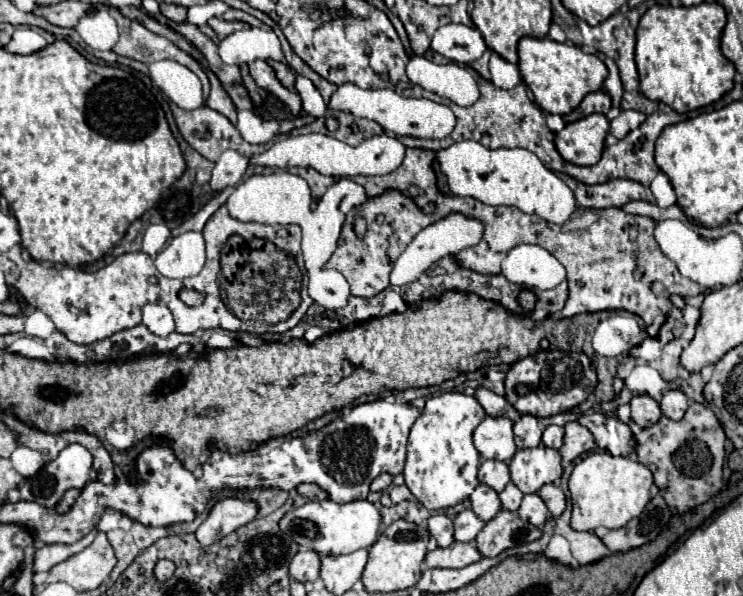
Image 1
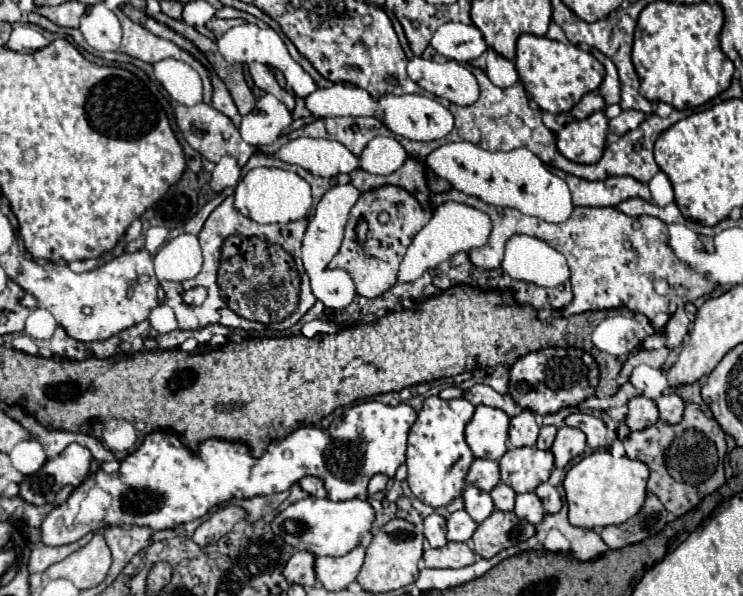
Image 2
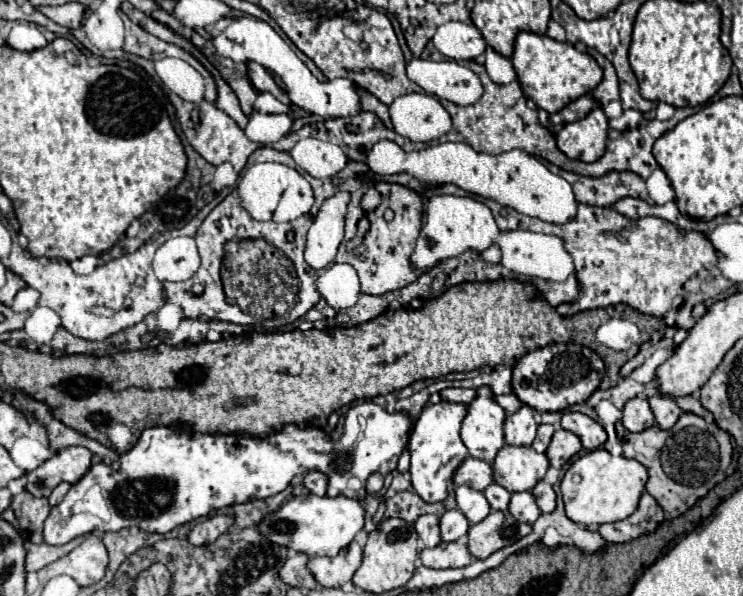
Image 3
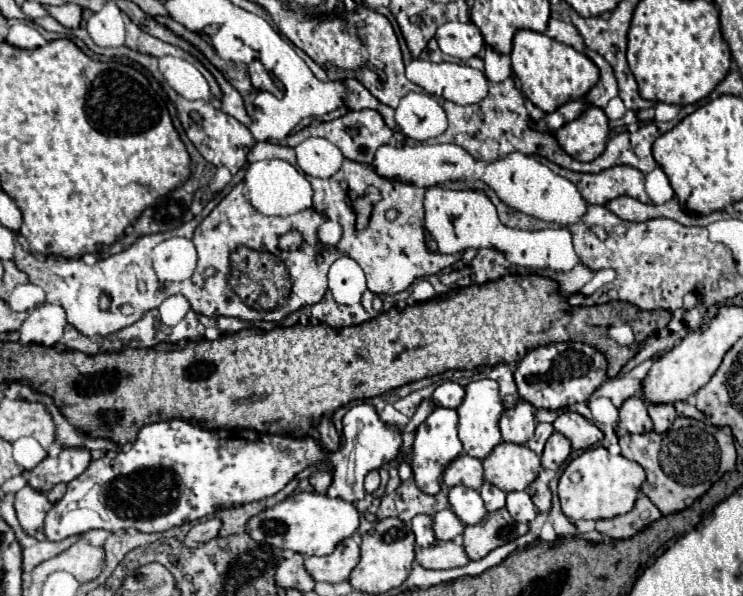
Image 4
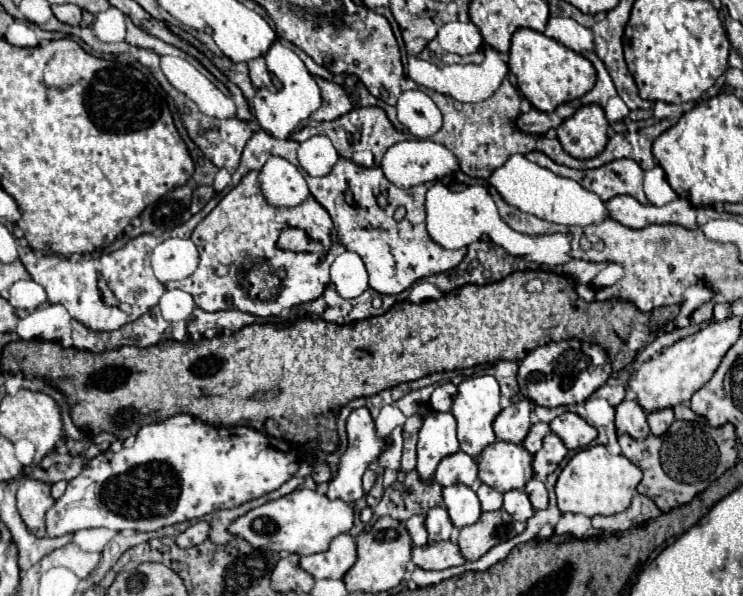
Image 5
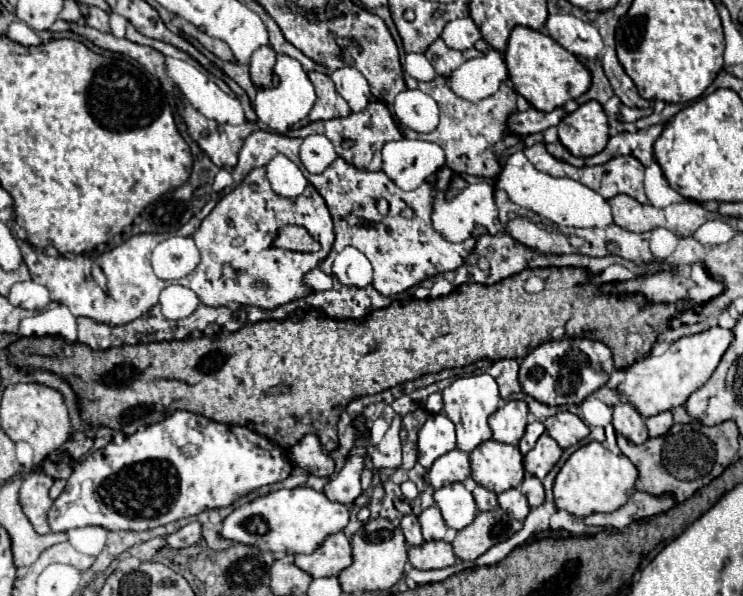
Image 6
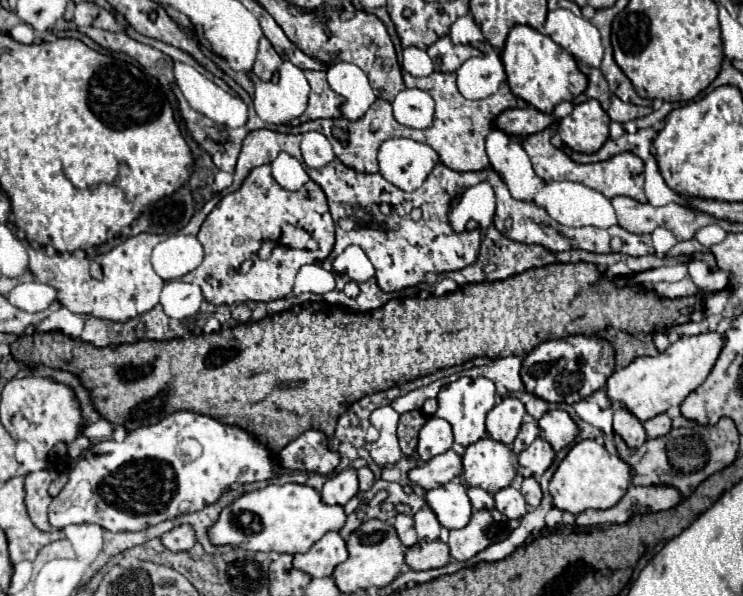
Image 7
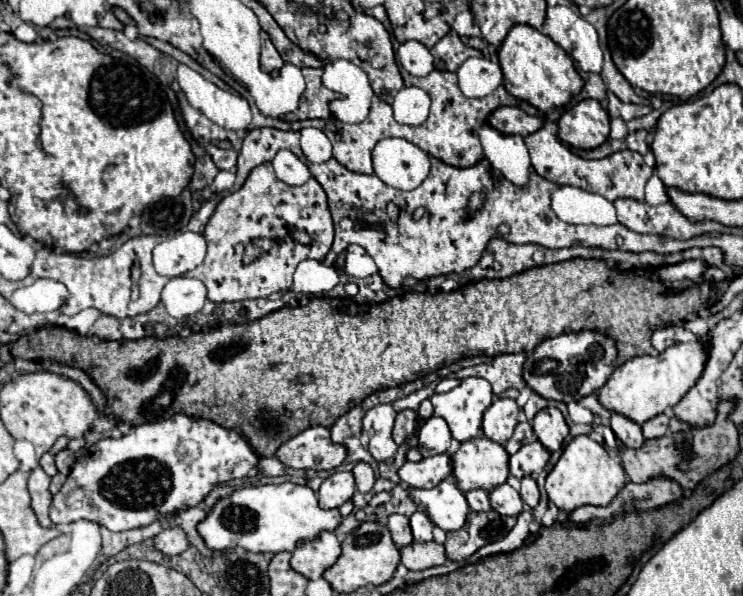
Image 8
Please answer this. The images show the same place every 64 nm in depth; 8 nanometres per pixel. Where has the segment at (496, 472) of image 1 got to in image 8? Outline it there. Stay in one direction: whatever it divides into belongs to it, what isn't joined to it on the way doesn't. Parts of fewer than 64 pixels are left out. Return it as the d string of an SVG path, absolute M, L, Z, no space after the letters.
M436 454L422 458L420 462L406 462L398 474L404 484L410 488L434 488L442 480L452 476L452 458L448 454Z

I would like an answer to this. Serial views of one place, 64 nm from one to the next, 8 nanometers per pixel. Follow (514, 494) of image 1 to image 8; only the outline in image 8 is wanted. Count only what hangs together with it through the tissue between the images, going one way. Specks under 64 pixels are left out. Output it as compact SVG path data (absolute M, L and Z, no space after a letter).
M470 490L470 492L466 492L466 500L474 512L482 512L482 510L488 512L488 508L490 508L490 498L488 498L486 490Z

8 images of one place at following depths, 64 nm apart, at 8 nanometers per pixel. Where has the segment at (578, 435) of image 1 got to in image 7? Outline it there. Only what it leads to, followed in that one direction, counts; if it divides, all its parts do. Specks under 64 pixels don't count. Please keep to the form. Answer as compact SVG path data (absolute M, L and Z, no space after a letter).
M536 438L524 452L518 454L518 474L520 476L542 476L550 464L554 462L556 452L554 448L544 440Z

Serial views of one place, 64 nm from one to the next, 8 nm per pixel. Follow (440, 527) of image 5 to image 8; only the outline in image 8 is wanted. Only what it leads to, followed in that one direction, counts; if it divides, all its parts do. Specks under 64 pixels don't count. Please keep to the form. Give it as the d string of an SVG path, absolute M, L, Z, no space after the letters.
M418 508L412 516L410 516L410 528L414 534L414 542L428 542L432 540L432 532L434 532L434 522L430 520L430 516L424 512L424 508Z

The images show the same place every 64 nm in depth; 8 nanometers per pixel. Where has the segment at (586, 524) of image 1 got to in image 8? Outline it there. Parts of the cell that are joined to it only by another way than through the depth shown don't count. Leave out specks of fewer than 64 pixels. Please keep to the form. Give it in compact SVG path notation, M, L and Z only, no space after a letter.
M576 436L562 452L554 470L546 478L546 492L550 502L554 502L560 510L572 512L580 506L608 506L618 492L626 486L626 472L622 464L612 458L604 446L594 442L588 436Z

